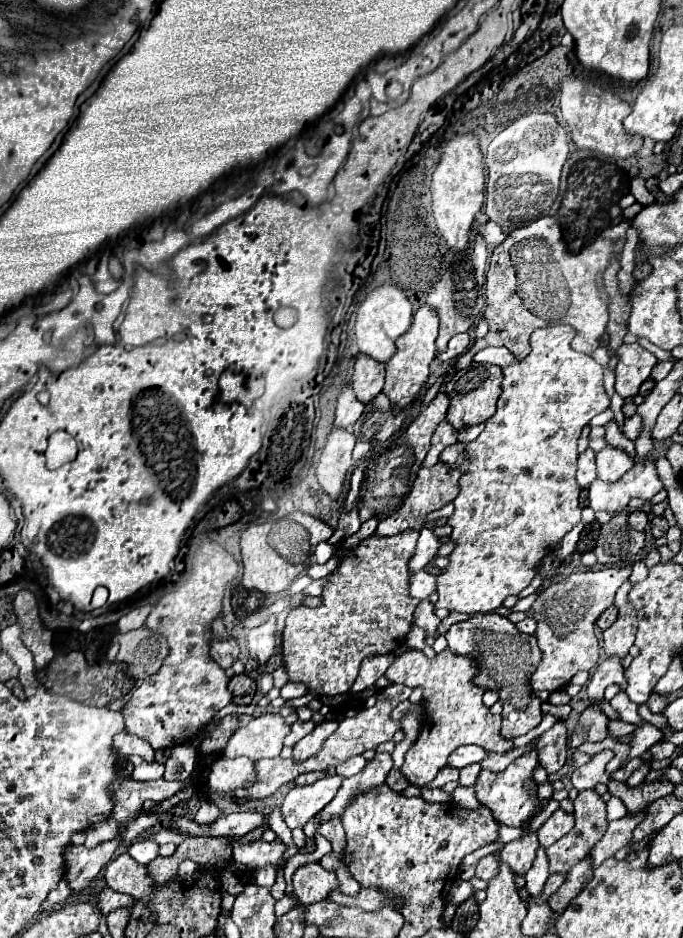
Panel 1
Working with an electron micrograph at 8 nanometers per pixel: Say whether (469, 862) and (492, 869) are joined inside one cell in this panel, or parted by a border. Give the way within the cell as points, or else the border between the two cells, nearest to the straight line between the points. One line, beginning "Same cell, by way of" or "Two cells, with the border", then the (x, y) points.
Two cells, with the border (475, 877), (475, 869), (477, 868), (477, 863), (479, 863), (479, 861), (483, 857), (491, 855), (491, 853), (498, 854)

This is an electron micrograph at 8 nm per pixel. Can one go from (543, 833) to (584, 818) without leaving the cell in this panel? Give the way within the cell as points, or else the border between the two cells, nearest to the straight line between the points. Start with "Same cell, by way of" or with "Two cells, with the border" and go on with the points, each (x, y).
Two cells, with the border (546, 850), (553, 843), (560, 841), (565, 835), (569, 834), (569, 831), (574, 827), (575, 818), (573, 814)

